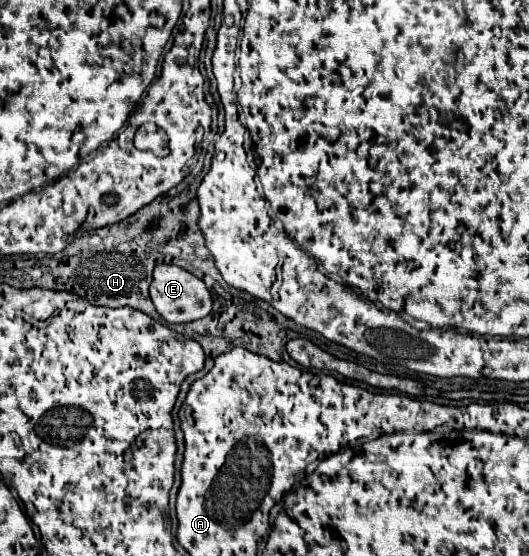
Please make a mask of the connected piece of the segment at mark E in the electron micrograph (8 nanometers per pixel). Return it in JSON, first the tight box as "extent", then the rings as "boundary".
{"extent":[150,264,212,324],"boundary":[[[158,264],[154,268],[154,278],[150,284],[150,300],[156,308],[156,312],[168,322],[168,324],[184,324],[192,320],[200,320],[210,314],[212,310],[212,296],[206,288],[206,284],[196,278],[194,274],[186,272],[180,266],[174,264]]]}

